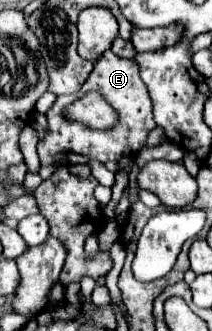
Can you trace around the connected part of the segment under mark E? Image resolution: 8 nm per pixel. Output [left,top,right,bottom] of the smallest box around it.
[37,51,153,167]

